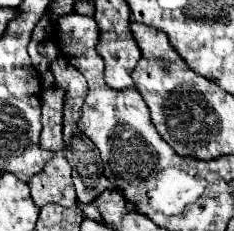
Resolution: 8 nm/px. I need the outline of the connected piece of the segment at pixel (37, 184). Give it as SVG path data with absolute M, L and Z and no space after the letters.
M55 155L51 161L47 161L47 167L31 177L29 189L37 207L43 207L47 203L73 207L77 203L71 165L63 155Z

